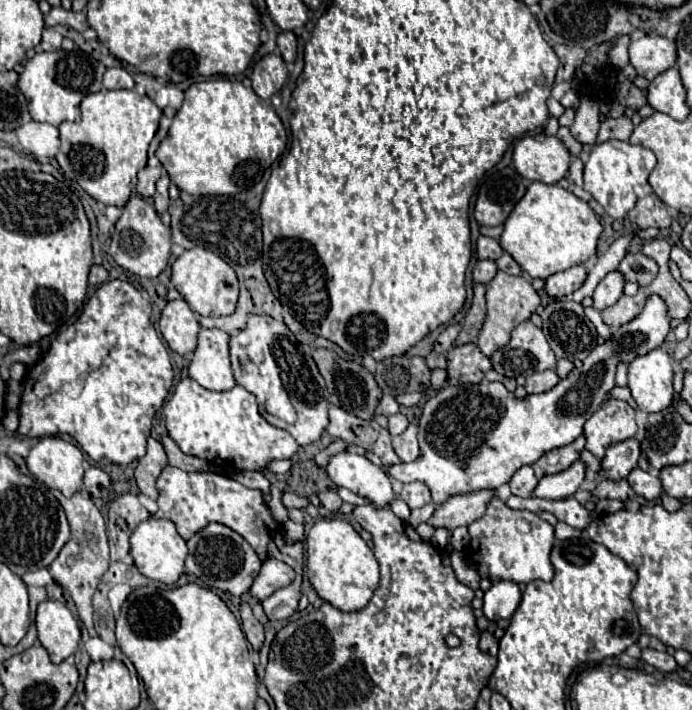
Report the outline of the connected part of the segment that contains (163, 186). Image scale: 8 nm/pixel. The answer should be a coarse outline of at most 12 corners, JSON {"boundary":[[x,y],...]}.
{"boundary":[[167,173],[157,181],[155,209],[157,213],[165,213],[169,207]]}

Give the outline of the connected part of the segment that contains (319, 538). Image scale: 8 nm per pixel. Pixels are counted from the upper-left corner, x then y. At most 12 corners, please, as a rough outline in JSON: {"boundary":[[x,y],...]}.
{"boundary":[[345,519],[307,535],[307,575],[323,601],[359,611],[379,563]]}

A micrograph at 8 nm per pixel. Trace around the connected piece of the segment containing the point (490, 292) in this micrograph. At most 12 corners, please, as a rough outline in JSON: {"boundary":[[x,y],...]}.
{"boundary":[[497,271],[485,289],[477,345],[487,357],[509,343],[541,299],[525,277]]}

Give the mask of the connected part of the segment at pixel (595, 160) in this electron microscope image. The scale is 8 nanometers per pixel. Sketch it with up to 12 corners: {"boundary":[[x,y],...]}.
{"boundary":[[605,141],[585,163],[585,191],[613,219],[635,207],[653,151]]}

